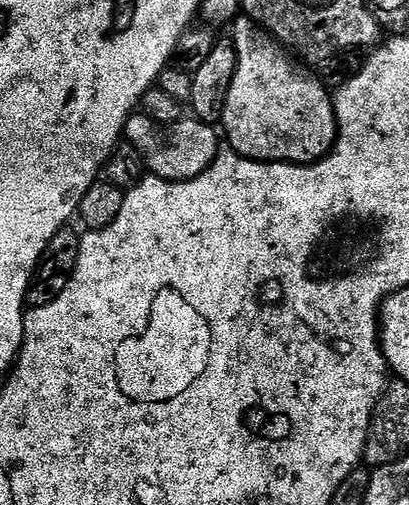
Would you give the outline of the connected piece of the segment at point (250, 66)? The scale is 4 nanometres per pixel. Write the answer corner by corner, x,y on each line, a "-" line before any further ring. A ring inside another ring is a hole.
238,17
232,20
232,27
231,45
237,54
237,68
219,120
220,126
225,126
224,142
226,139
229,142
226,144
241,158
263,163
315,163
329,154
337,139
337,115
333,111
331,91
315,76
300,71
286,48
268,31
261,30
254,19

